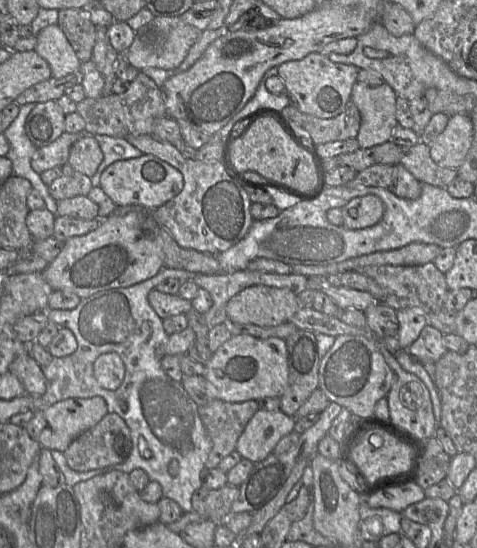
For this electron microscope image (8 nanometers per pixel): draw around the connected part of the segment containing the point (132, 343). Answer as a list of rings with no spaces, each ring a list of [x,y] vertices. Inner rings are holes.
[[[163,267],[155,276],[129,287],[113,288],[97,292],[80,300],[79,304],[70,310],[47,309],[49,321],[59,327],[70,329],[77,341],[77,349],[74,353],[63,357],[52,357],[48,365],[43,367],[46,379],[46,392],[42,396],[44,409],[61,400],[68,398],[102,397],[108,408],[108,412],[118,414],[130,429],[132,449],[129,457],[120,464],[111,465],[102,469],[94,469],[87,472],[72,470],[65,459],[63,452],[50,450],[54,460],[64,474],[66,484],[73,487],[78,482],[88,480],[94,476],[106,473],[110,470],[119,470],[129,474],[132,470],[140,468],[144,470],[149,479],[158,482],[162,487],[162,495],[176,501],[184,512],[193,511],[191,498],[193,493],[200,489],[201,472],[205,469],[205,462],[212,448],[212,441],[206,432],[198,413],[198,405],[187,394],[181,382],[170,378],[161,367],[162,345],[167,341],[162,319],[157,315],[148,302],[148,293],[155,289],[158,283],[175,278],[181,282],[191,280],[199,273],[192,273],[183,269]],[[107,352],[116,352],[122,359],[125,367],[124,379],[116,390],[108,390],[101,387],[93,373],[93,364],[96,358]],[[171,460],[177,460],[179,471],[171,475],[168,464]]]

